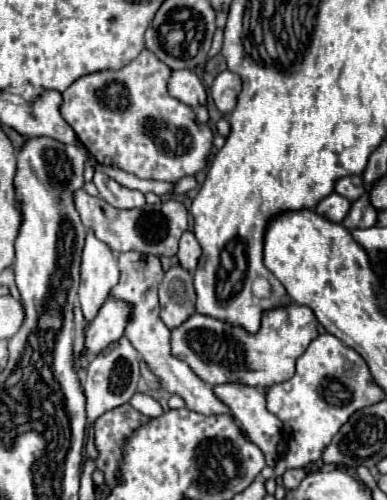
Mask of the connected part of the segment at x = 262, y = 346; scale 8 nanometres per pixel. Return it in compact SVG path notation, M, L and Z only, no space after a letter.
M295 303L265 311L261 329L255 335L219 319L193 313L187 321L183 321L183 325L171 331L171 355L185 361L193 373L209 385L245 383L269 389L271 385L293 377L297 357L303 355L303 349L307 349L317 335L317 319L313 311Z

